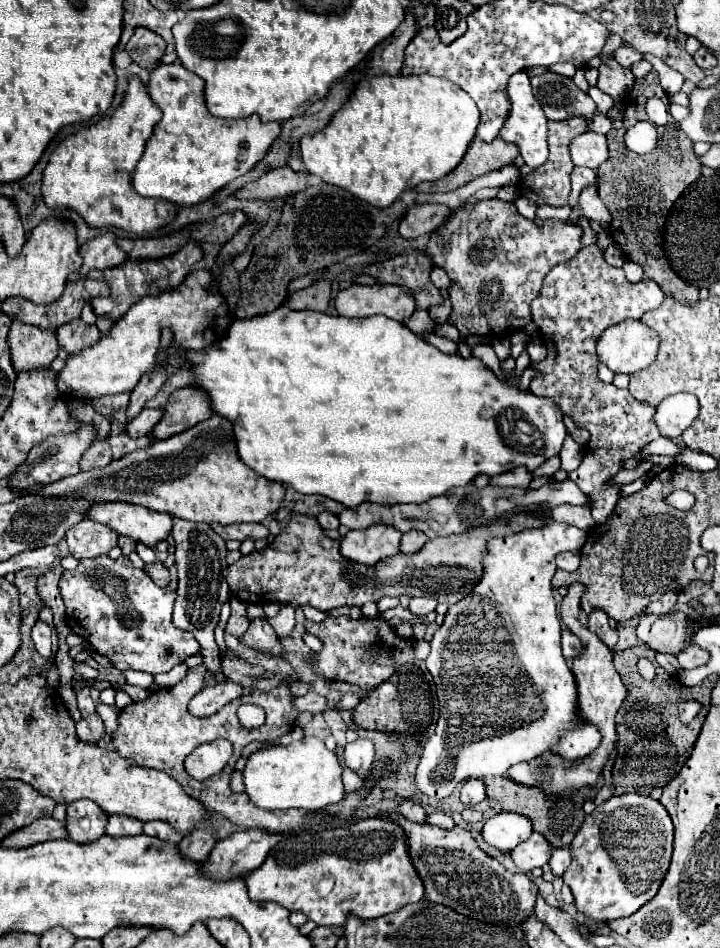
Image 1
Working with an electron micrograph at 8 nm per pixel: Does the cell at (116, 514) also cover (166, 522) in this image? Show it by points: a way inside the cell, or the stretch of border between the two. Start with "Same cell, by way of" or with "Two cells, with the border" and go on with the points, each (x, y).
Same cell, by way of (128, 510)

